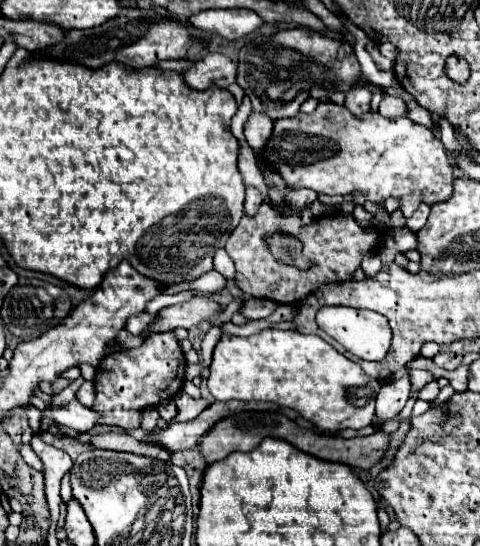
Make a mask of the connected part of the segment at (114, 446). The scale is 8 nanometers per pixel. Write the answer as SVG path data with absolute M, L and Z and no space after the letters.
M105 432L105 434L95 434L91 438L91 444L97 448L109 448L109 450L121 450L121 452L133 452L141 456L151 456L151 458L161 458L169 460L169 452L165 448L135 440L127 434L115 434L115 432Z

